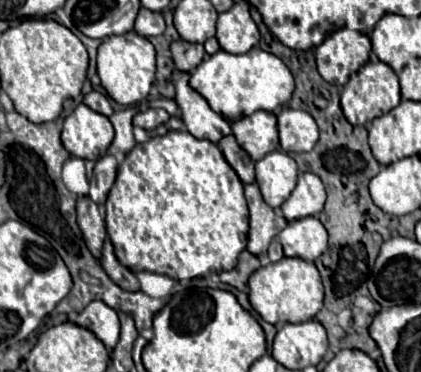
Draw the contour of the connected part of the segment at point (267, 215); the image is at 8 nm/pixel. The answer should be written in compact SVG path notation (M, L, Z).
M256 184L244 186L244 196L250 210L250 232L248 232L248 252L254 256L264 256L270 240L288 224L284 218L276 216L274 210L262 200Z

